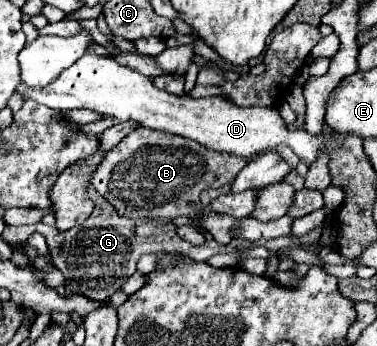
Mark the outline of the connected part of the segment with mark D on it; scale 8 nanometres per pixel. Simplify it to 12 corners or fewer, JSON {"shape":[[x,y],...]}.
{"shape":[[86,51],[16,91],[248,159],[286,145],[310,167],[342,139],[288,129],[276,107],[192,99]]}

